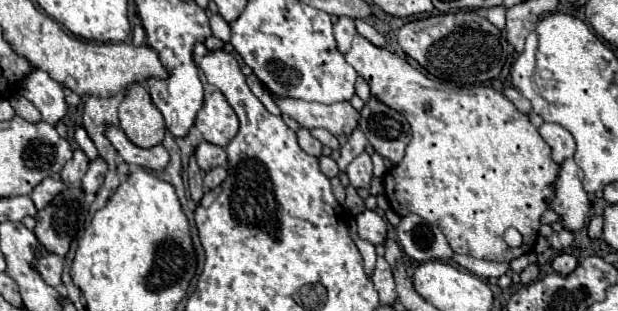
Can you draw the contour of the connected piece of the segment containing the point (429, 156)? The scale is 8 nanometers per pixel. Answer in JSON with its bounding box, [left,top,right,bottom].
[345,35,557,263]

